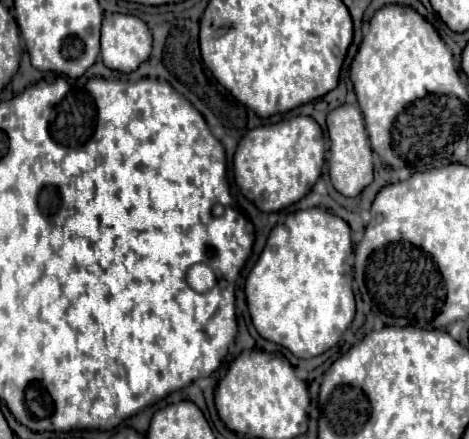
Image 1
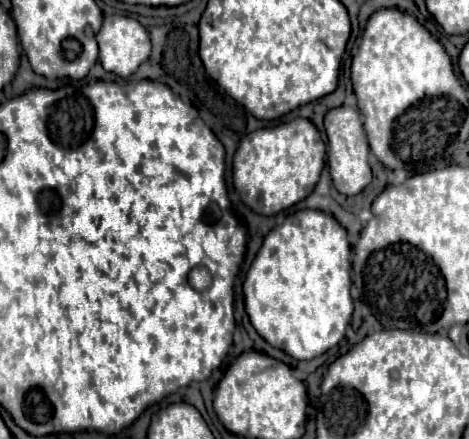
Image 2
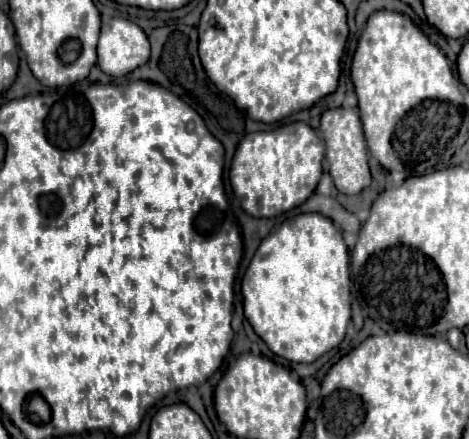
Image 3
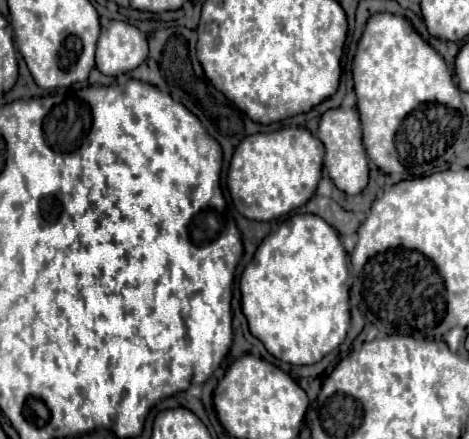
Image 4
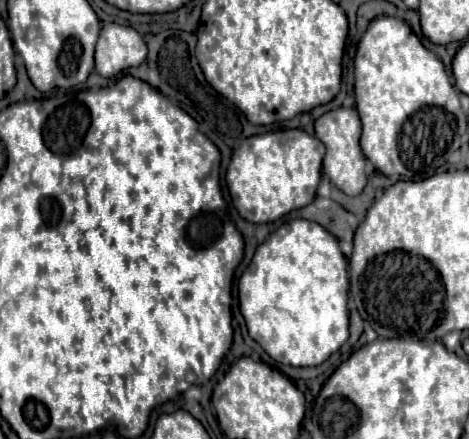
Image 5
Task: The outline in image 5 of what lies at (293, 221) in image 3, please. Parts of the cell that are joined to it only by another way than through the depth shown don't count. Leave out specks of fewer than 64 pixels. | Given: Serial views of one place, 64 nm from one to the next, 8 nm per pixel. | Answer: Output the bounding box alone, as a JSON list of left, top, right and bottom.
[238,220,348,366]

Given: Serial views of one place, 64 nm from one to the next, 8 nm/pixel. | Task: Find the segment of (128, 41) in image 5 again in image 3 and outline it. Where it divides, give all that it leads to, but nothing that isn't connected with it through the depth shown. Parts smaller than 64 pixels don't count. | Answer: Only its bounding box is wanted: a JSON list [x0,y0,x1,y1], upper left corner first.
[98,18,150,76]

